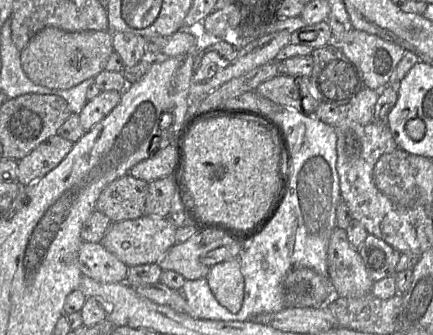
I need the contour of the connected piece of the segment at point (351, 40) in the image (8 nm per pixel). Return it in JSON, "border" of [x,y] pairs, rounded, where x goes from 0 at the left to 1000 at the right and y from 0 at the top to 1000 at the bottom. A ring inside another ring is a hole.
{"border":[[[818,84],[792,110],[781,140],[834,212],[845,260],[868,272],[896,254],[938,152],[910,125]]]}

